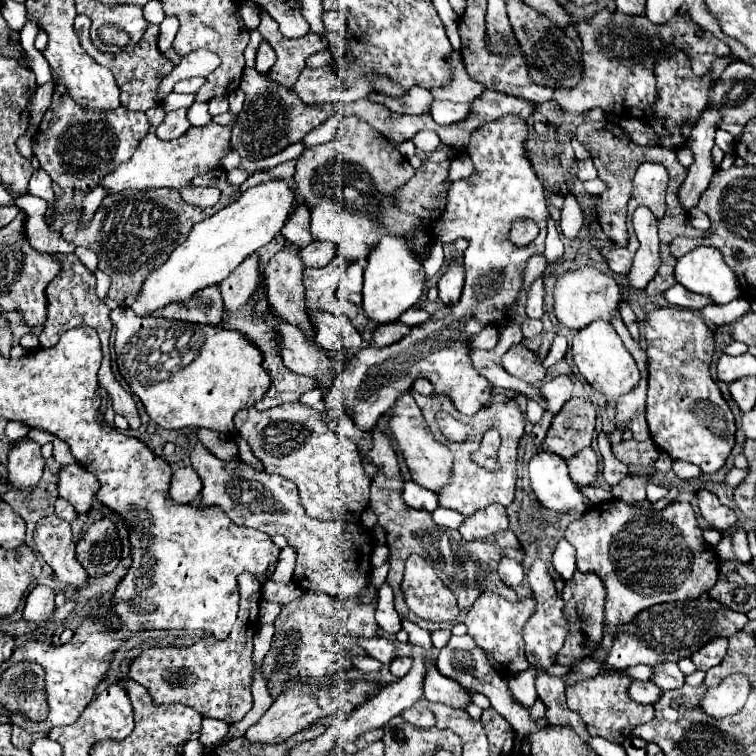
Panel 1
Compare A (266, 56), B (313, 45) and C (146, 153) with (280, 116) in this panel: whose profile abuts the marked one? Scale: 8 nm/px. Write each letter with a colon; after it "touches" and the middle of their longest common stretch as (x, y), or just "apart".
A: touches (259, 71)
B: touches (277, 82)
C: touches (230, 138)

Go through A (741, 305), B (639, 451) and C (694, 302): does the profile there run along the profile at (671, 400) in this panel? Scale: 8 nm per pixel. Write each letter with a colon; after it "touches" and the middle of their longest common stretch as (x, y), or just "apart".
A: touches (704, 320)
B: touches (655, 445)
C: touches (683, 307)

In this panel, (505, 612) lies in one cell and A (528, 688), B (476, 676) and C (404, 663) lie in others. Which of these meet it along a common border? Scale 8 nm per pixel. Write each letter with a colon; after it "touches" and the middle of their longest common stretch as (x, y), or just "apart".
A: touches (518, 673)
B: touches (486, 656)
C: apart

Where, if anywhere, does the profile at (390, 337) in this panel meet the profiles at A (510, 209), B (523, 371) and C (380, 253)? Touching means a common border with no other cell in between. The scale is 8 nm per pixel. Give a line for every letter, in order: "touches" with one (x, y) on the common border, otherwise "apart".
A: touches (391, 343)
B: apart
C: touches (386, 323)

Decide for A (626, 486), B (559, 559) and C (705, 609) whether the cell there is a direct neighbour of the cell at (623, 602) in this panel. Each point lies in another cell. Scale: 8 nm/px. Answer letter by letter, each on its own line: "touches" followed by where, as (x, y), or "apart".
A: touches (629, 503)
B: touches (574, 548)
C: touches (645, 609)

